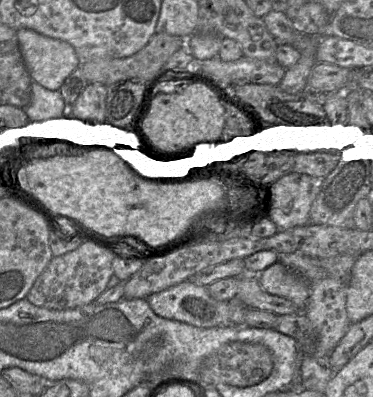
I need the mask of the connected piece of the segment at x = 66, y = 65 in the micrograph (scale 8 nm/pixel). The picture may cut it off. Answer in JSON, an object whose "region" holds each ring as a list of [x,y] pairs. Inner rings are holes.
{"region":[[[19,29],[16,35],[32,81],[50,91],[58,91],[66,78],[81,64],[68,42],[29,29]]]}

